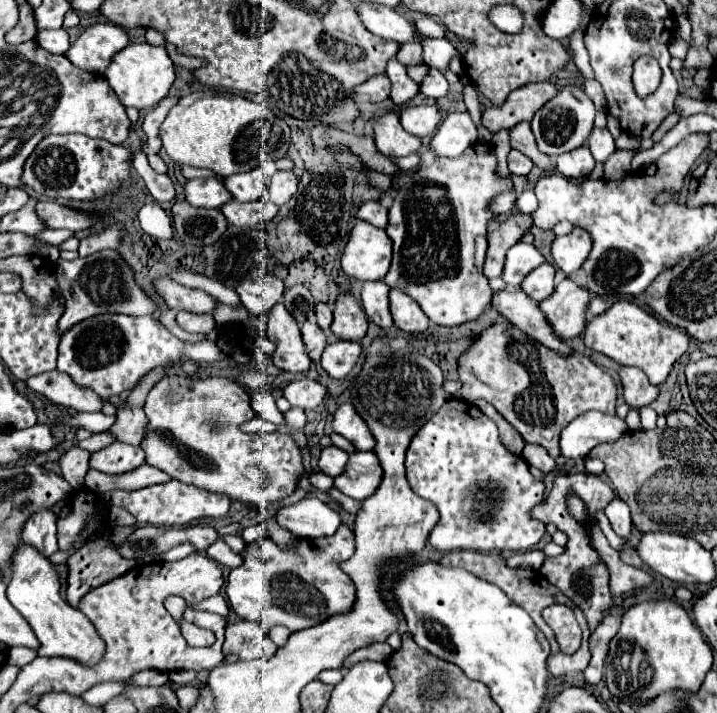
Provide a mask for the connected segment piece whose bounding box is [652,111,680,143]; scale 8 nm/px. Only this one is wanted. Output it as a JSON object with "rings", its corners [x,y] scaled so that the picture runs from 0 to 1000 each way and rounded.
{"rings":[[[941,156],[937,160],[933,160],[914,184],[914,187],[911,187],[909,195],[912,201],[918,201],[925,191],[946,173],[947,165],[947,161],[944,161]]]}

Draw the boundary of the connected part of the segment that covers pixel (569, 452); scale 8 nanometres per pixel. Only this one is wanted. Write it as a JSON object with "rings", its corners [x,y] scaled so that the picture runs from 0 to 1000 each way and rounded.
{"rings":[[[821,576],[791,596],[782,607],[782,635],[785,641],[819,641],[821,633],[835,621],[852,621],[874,604],[874,593],[861,582],[847,582],[838,576]]]}

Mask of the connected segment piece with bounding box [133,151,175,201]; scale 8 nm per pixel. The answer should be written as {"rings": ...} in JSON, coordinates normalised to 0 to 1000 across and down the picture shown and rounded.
{"rings":[[[188,212],[185,217],[185,234],[191,237],[191,243],[197,245],[197,251],[202,254],[208,271],[219,279],[219,282],[238,282],[244,276],[244,265],[241,265],[241,257],[233,245],[222,245],[216,243],[208,229],[205,229],[205,220],[197,215],[197,212]]]}

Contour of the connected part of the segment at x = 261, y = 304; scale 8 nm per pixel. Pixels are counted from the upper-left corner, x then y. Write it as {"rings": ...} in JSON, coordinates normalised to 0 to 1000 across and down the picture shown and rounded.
{"rings":[[[372,386],[370,394],[339,394],[328,408],[347,439],[367,442],[395,419],[397,400],[384,386]]]}

